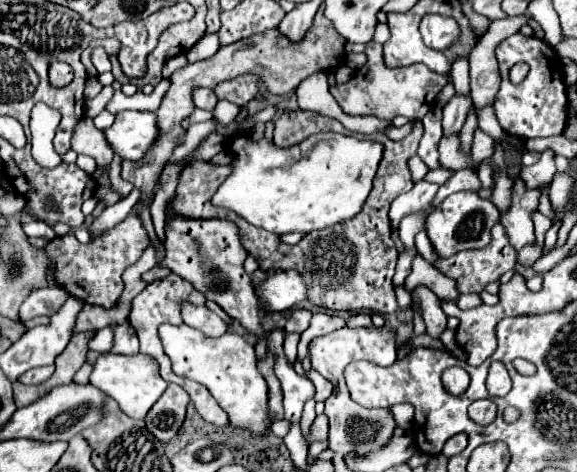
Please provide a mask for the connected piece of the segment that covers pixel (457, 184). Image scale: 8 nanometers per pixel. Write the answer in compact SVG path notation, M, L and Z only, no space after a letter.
M459 170L439 188L437 198L433 200L433 204L439 206L443 202L443 198L453 194L453 192L459 192L459 190L479 190L479 188L481 188L481 182L479 182L475 170Z

